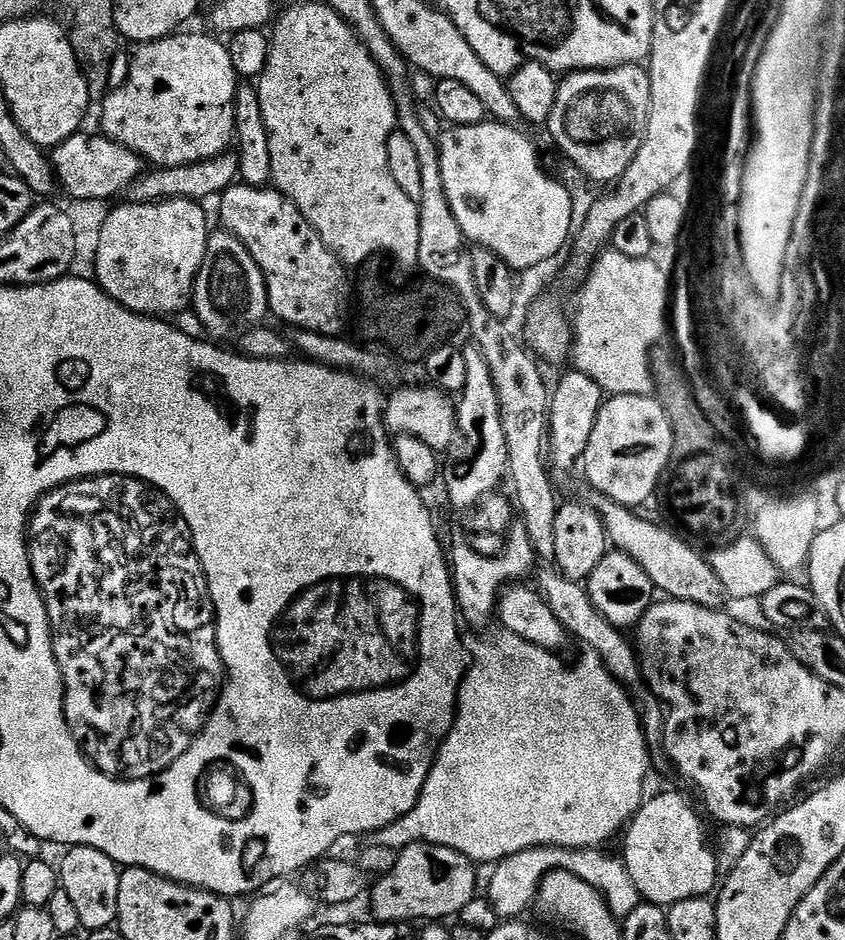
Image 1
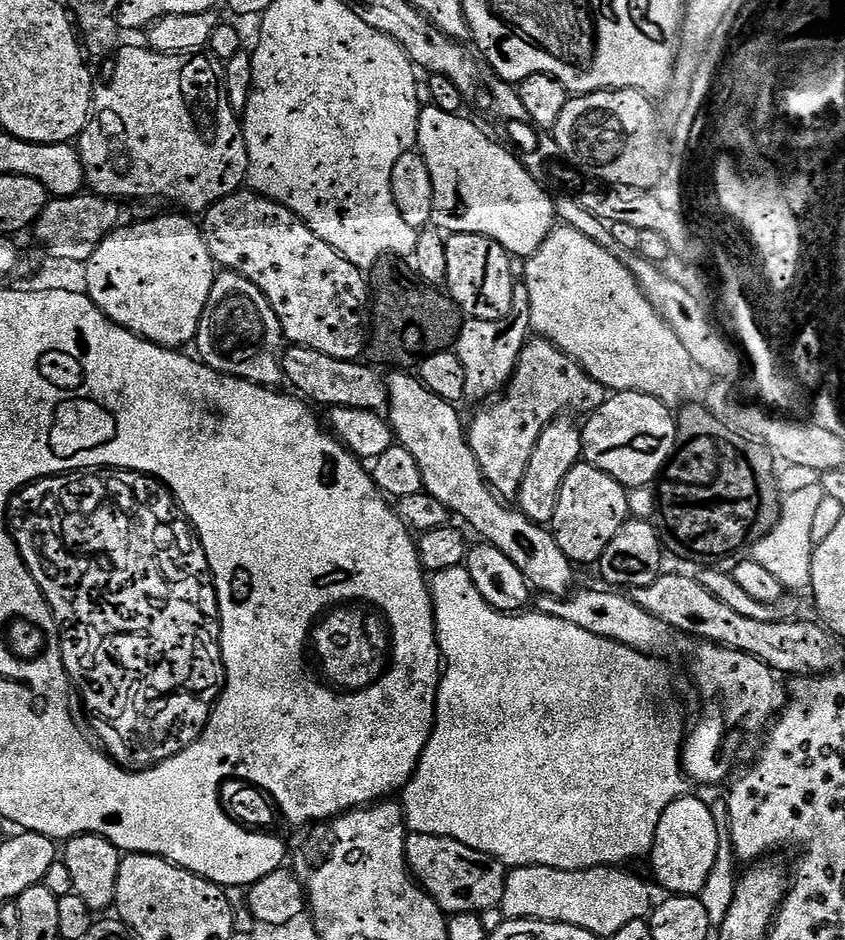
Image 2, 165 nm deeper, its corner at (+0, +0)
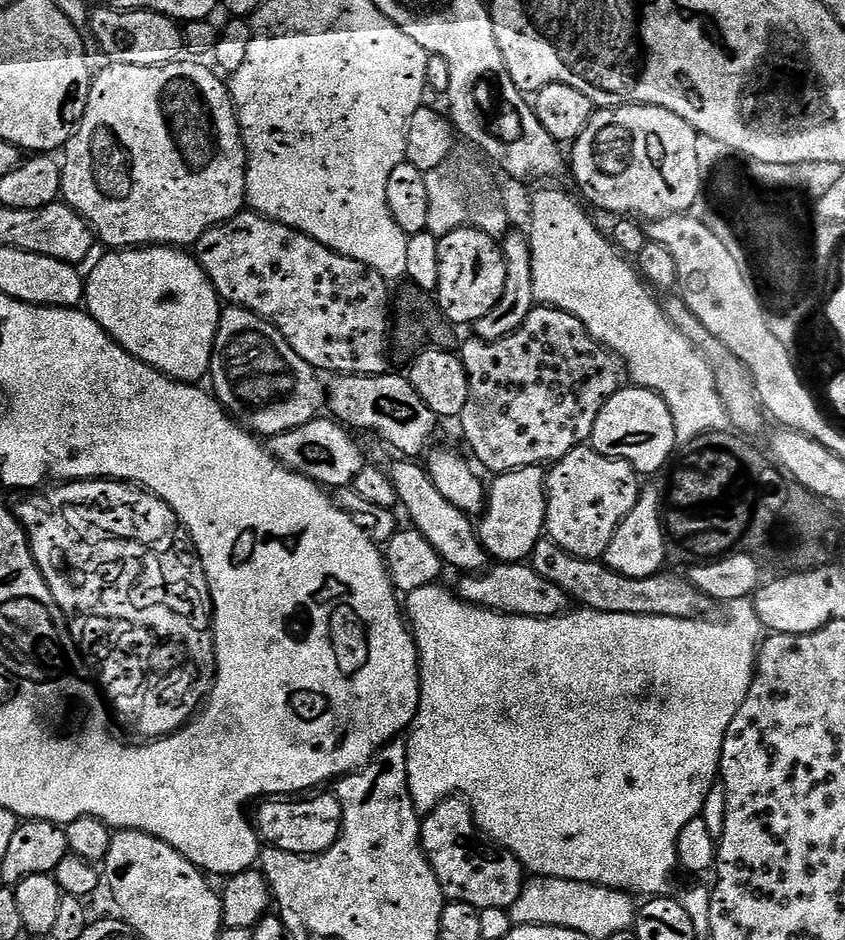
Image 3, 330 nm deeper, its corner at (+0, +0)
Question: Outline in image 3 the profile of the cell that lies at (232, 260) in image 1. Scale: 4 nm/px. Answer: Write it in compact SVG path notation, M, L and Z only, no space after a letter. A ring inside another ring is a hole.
M235 306L225 307L221 311L218 334L212 351L210 388L226 411L245 428L261 437L271 438L294 430L298 426L306 426L306 422L317 419L326 404L326 388L319 378L321 379L317 369L311 368L294 351L290 342L286 342L284 335L269 320L264 320L250 310Z

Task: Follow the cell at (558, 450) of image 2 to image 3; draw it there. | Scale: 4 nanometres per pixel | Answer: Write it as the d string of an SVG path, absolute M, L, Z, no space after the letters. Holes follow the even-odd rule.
M531 464L513 472L497 475L493 484L486 488L486 507L478 520L478 535L489 557L496 562L524 562L529 559L534 546L545 535L546 506L548 505L548 485L546 472L539 464Z

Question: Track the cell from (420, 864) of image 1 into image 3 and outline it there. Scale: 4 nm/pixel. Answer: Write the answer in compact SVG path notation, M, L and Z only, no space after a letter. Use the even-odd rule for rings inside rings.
M459 795L447 796L444 801L442 801L438 806L434 806L432 812L427 813L420 821L420 845L424 848L424 853L426 858L430 862L430 866L434 870L434 874L438 878L438 882L442 886L445 897L448 900L457 900L458 902L466 902L467 904L472 904L475 908L507 908L511 909L514 902L518 902L518 894L522 894L526 883L526 869L523 864L521 864L518 857L514 854L510 854L510 850L506 850L500 844L495 844L493 840L484 835L480 831L480 827L477 826L476 820L472 817L472 808L468 804L468 801L461 798Z

